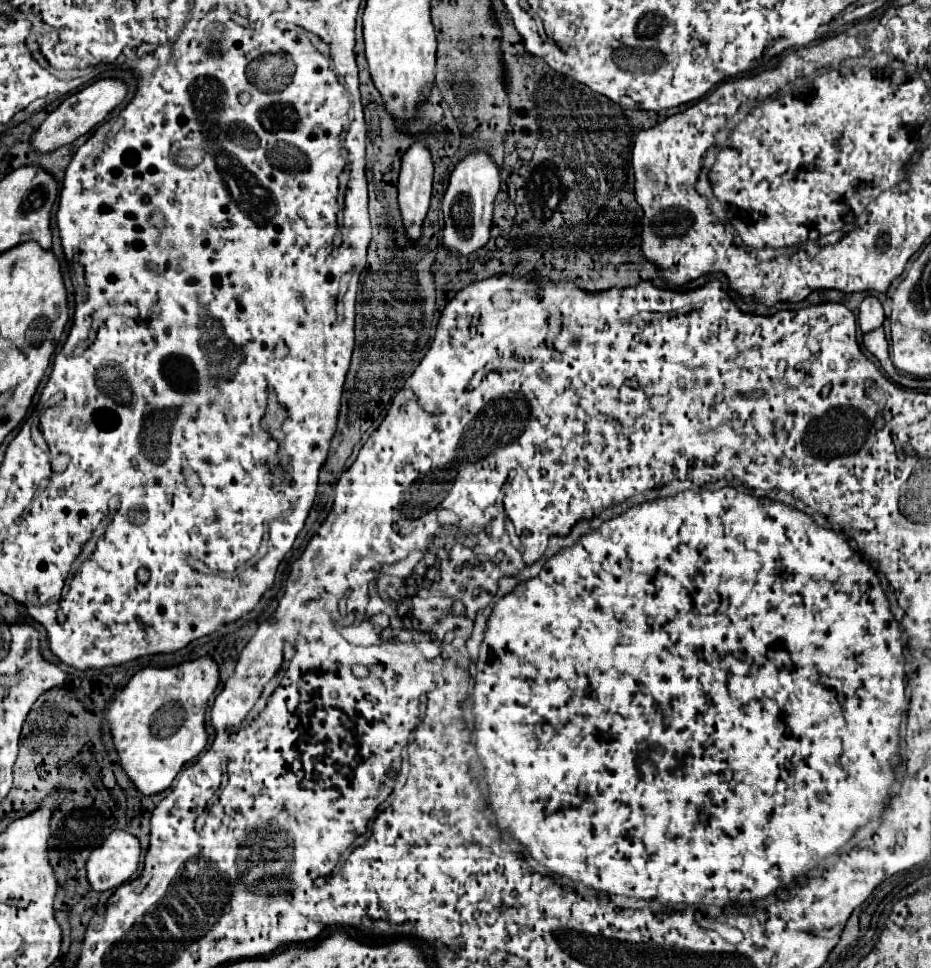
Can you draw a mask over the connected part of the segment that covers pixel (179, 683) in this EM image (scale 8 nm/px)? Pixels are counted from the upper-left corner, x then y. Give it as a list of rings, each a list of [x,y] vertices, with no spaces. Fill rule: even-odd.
[[[196,657],[194,661],[184,661],[180,665],[172,665],[164,669],[158,667],[140,669],[110,703],[106,719],[112,731],[114,745],[118,749],[120,765],[144,795],[156,795],[168,789],[174,777],[178,775],[178,771],[182,769],[182,765],[198,757],[200,751],[206,747],[208,743],[206,709],[210,697],[214,697],[216,693],[218,683],[220,683],[218,663],[212,657]]]

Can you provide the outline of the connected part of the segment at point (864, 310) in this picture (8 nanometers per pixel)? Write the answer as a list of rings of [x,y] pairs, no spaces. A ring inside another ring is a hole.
[[[868,295],[868,297],[862,301],[862,305],[860,305],[860,313],[858,313],[860,329],[862,329],[864,333],[868,333],[868,331],[880,327],[882,321],[884,321],[884,309],[882,309],[882,303],[880,303],[876,297]]]

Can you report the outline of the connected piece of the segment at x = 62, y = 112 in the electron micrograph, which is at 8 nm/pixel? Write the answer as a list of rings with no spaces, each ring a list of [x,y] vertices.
[[[108,77],[108,79],[100,79],[100,81],[90,83],[88,87],[80,89],[78,93],[66,97],[60,103],[60,107],[48,115],[48,119],[40,125],[40,129],[32,137],[34,147],[40,153],[46,153],[46,151],[52,151],[52,149],[58,149],[62,145],[72,143],[80,135],[88,133],[92,127],[96,127],[98,123],[102,123],[106,119],[106,115],[112,109],[116,109],[126,99],[126,95],[128,95],[128,87],[126,87],[126,81],[124,79]]]

